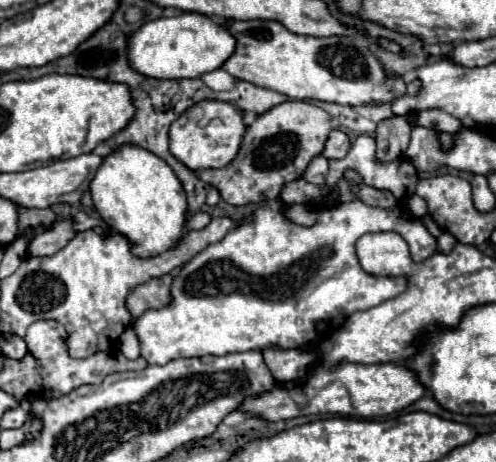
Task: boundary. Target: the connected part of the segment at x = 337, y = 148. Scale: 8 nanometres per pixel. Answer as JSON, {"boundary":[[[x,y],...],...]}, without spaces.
{"boundary":[[[333,129],[327,137],[327,141],[325,141],[325,149],[323,149],[321,155],[327,157],[327,159],[343,159],[347,155],[349,147],[351,147],[349,137],[343,131]]]}

